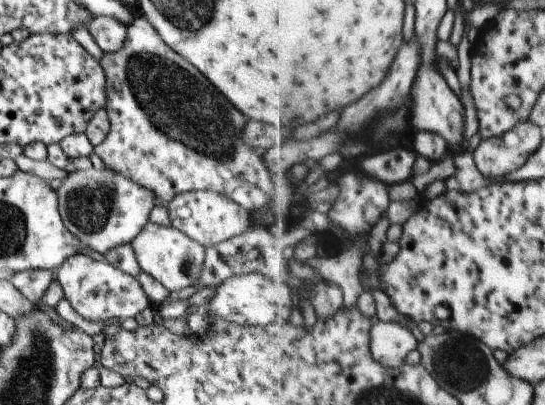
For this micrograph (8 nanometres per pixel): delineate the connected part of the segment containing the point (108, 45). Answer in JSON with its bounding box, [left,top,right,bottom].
[88,16,127,52]

